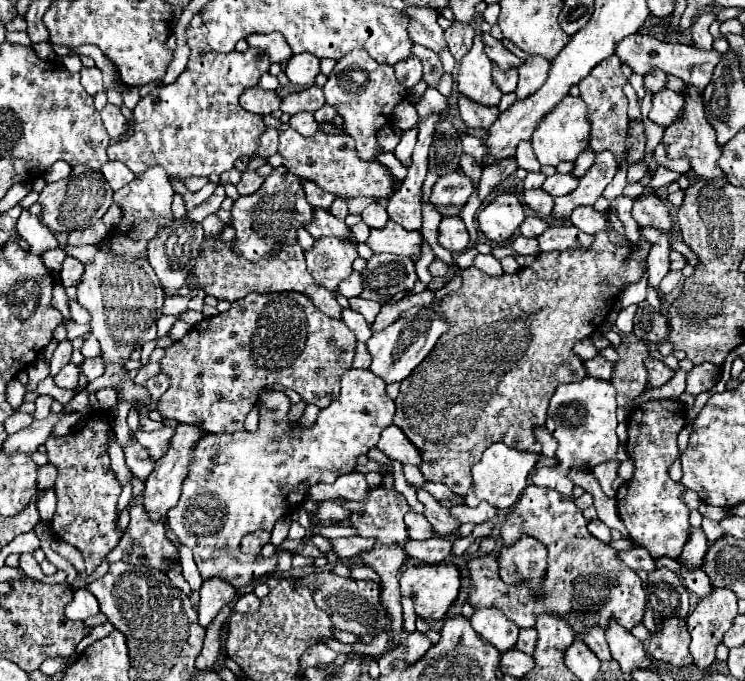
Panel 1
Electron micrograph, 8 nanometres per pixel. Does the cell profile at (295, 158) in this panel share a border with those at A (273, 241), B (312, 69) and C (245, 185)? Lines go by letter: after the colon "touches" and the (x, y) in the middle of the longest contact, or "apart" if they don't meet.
A: touches (292, 172)
B: apart
C: apart

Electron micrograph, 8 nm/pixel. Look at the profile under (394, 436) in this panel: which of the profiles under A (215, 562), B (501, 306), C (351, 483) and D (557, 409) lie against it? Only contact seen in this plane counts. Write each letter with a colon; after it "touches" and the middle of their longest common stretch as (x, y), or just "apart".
A: touches (381, 432)
B: touches (411, 441)
C: apart
D: apart

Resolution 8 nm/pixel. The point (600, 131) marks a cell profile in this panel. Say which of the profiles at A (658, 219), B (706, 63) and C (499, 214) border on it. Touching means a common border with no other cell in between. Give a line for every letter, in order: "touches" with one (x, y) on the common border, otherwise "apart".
A: apart
B: touches (618, 57)
C: apart

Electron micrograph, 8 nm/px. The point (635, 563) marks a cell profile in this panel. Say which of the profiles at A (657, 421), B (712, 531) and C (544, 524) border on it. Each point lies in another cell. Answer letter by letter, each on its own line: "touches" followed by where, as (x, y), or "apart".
A: touches (648, 551)
B: apart
C: touches (624, 563)

